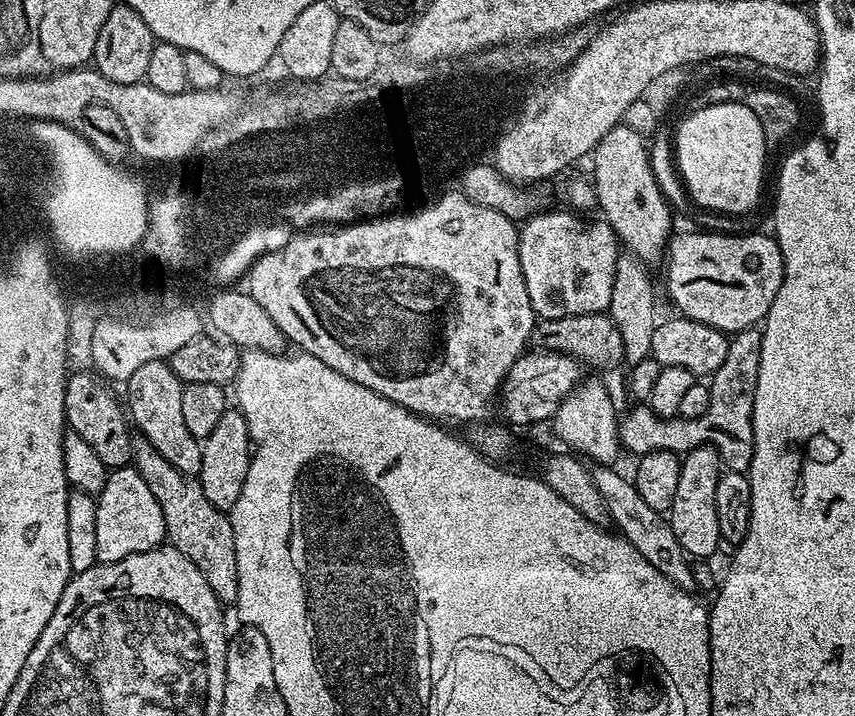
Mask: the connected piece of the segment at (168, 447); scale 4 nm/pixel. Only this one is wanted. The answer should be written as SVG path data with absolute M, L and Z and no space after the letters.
M167 359L146 361L145 364L138 367L138 370L131 372L127 379L126 412L135 431L144 436L150 442L150 446L154 446L154 450L162 458L166 458L166 462L170 462L170 466L174 466L174 470L178 470L189 478L199 477L202 470L202 444L201 441L194 438L194 434L190 434L190 430L186 430L186 421L182 419L182 394L185 383L178 378L178 374L174 374L171 363Z

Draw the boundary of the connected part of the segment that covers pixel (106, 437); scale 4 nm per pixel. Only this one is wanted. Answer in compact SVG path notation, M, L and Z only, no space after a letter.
M73 371L64 381L66 390L64 416L67 427L76 432L78 437L98 454L108 470L129 467L132 464L134 432L121 401L119 404L115 394L94 373L75 372Z

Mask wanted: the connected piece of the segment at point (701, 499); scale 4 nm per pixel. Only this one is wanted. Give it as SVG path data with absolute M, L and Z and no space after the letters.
M705 442L694 450L683 453L678 474L678 491L672 507L666 513L668 525L678 538L678 546L692 558L712 558L722 541L718 530L718 514L714 510L714 493L722 471L720 456L711 443Z

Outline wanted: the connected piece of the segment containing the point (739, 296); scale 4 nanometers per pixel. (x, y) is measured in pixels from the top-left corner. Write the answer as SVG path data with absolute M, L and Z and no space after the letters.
M699 231L675 233L666 249L666 286L676 310L725 334L759 325L756 312L752 312L748 284L744 284L744 280L752 280L752 264L748 264L748 232Z

